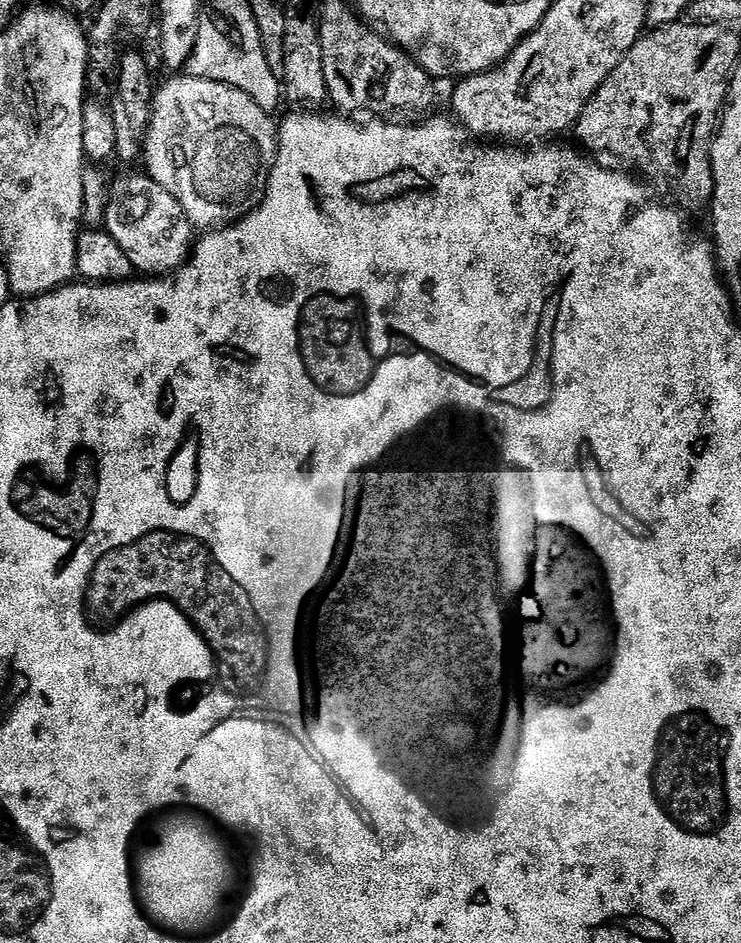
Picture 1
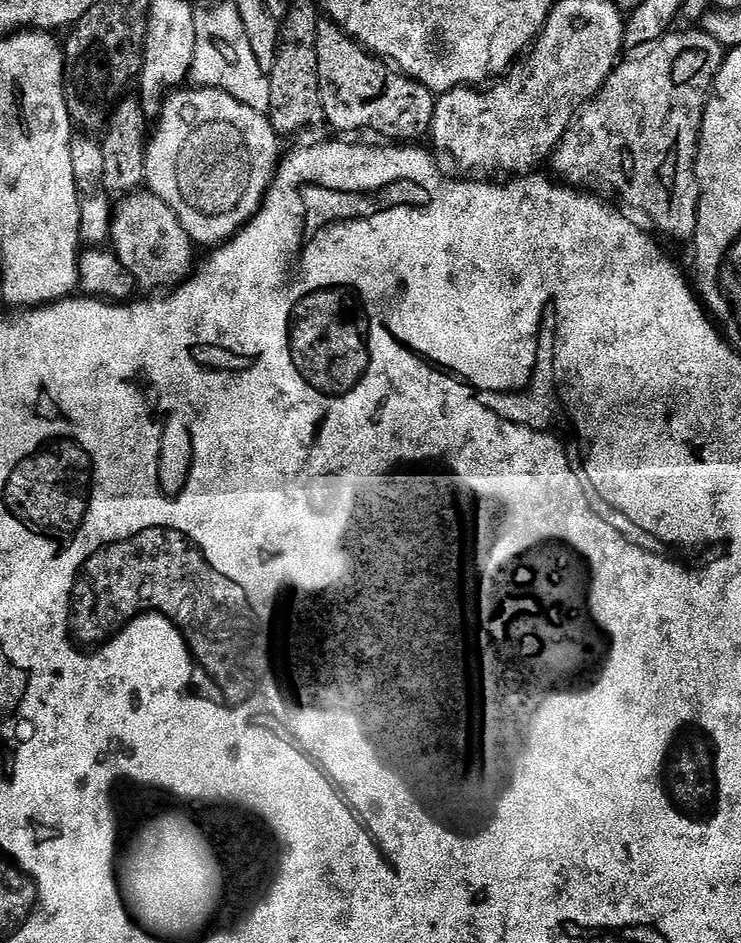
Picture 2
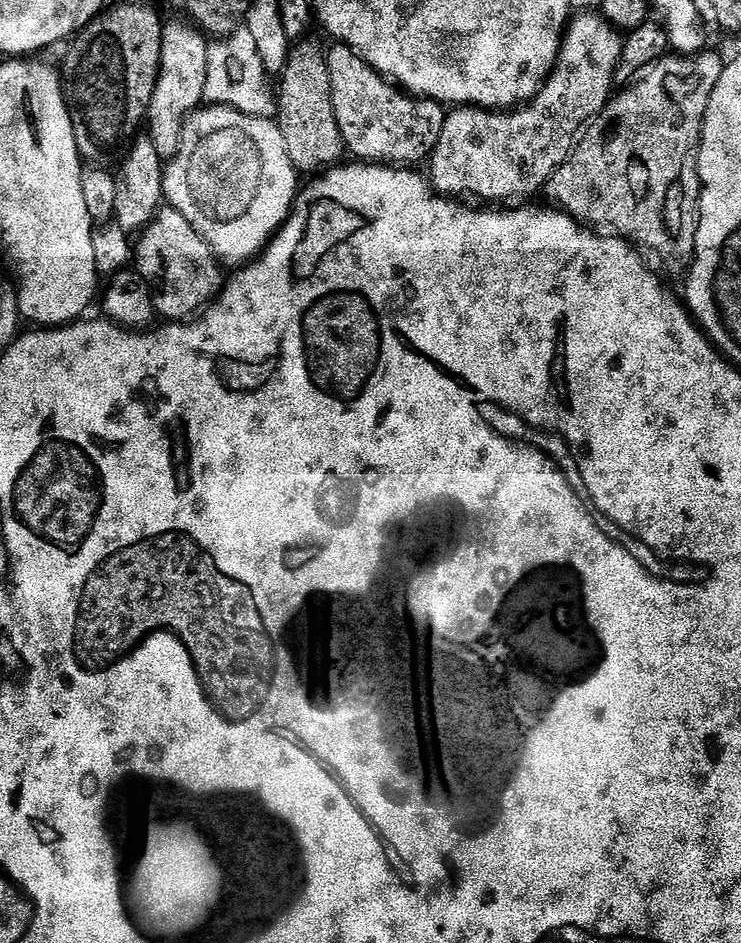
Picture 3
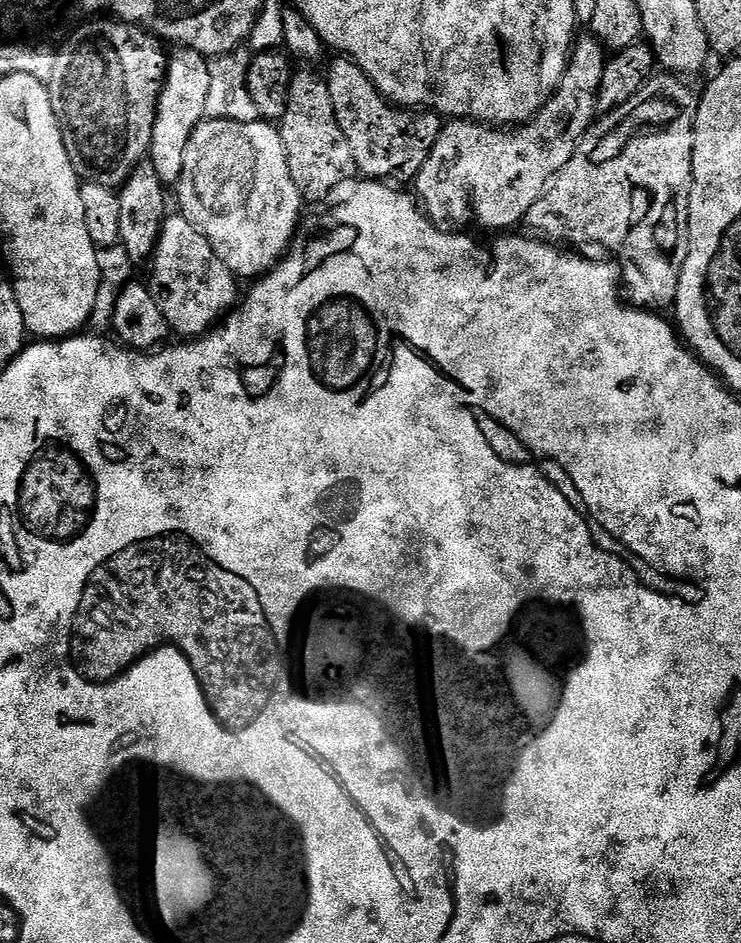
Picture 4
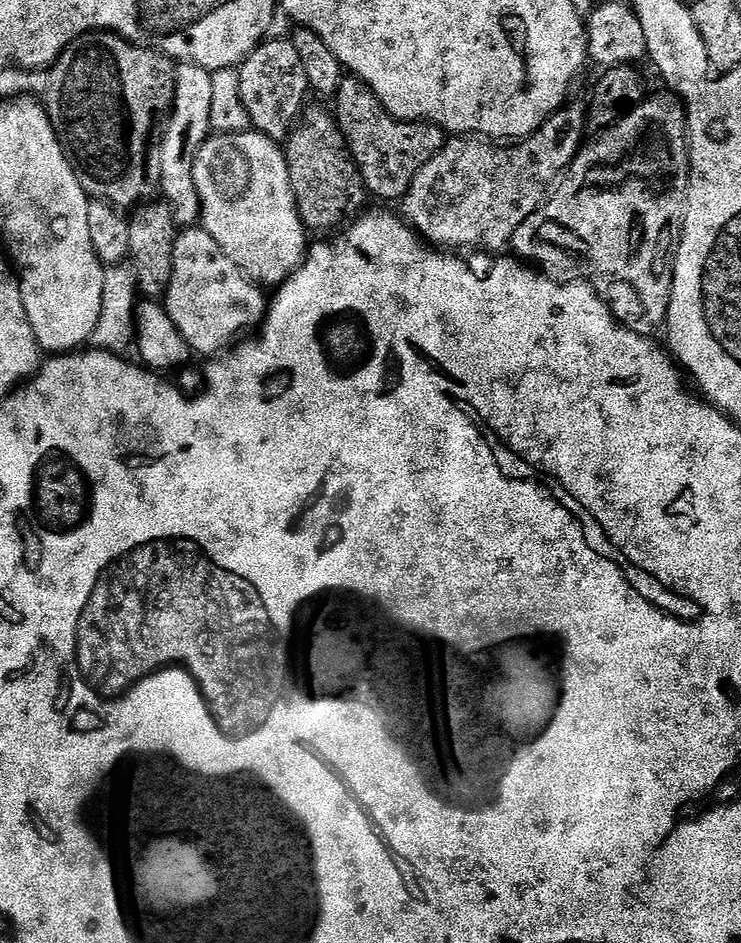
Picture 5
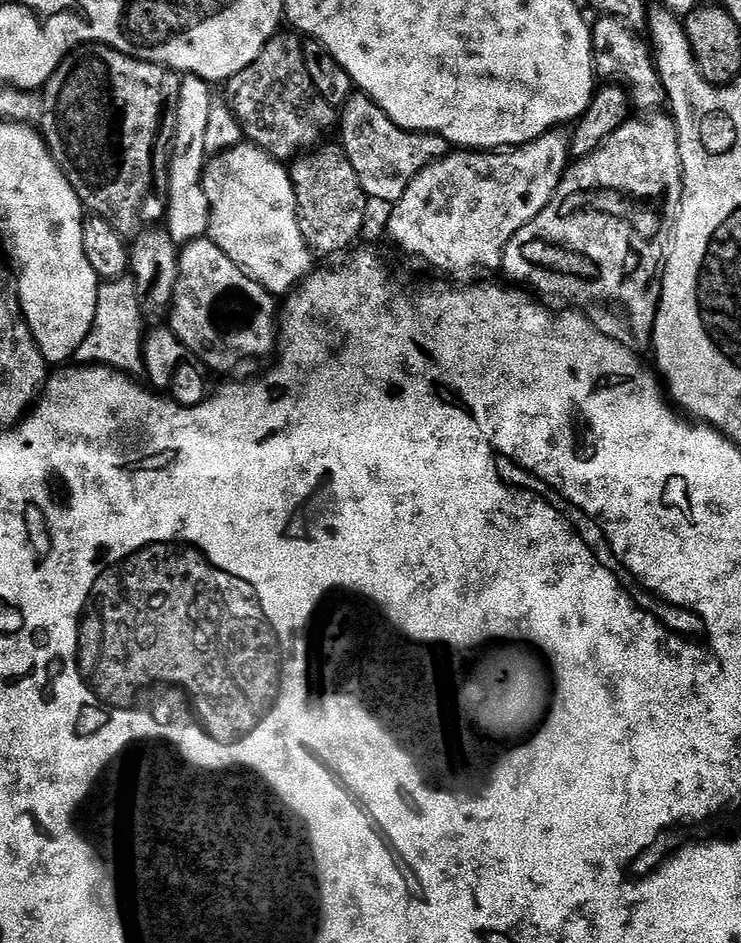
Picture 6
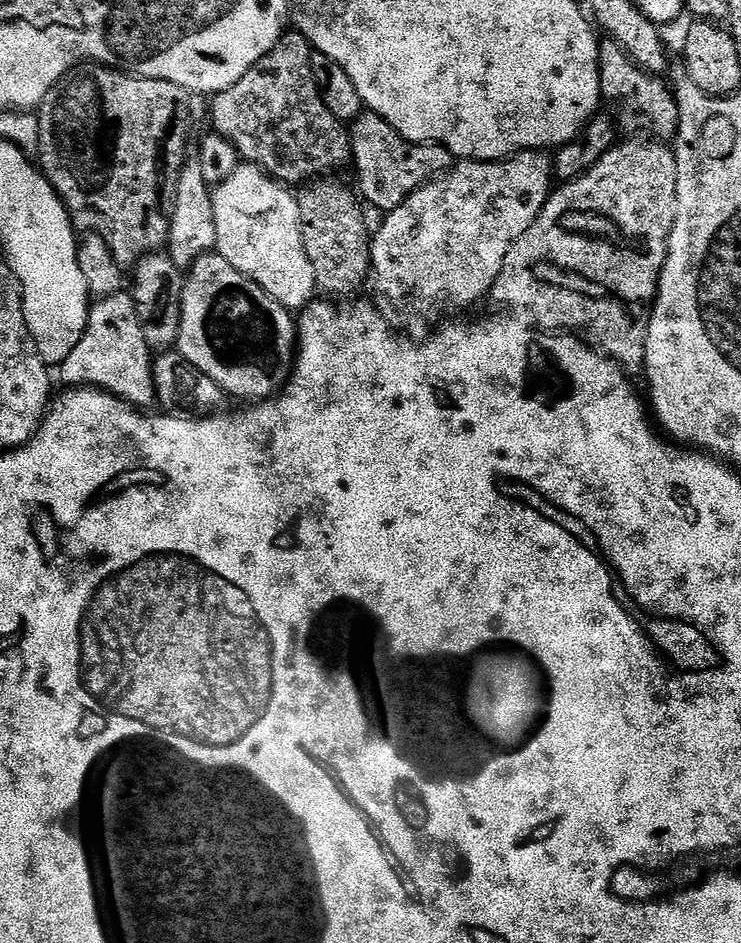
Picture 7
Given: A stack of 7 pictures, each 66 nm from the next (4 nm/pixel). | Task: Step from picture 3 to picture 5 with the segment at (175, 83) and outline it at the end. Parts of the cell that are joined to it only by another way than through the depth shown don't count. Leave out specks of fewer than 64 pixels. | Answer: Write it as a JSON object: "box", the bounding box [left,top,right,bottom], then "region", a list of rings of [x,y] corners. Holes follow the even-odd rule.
{"box":[159,64,214,226],"region":[[[180,64],[176,69],[176,89],[172,112],[164,126],[164,137],[160,147],[159,195],[163,203],[172,207],[177,225],[192,226],[200,218],[200,199],[194,186],[194,158],[198,150],[208,141],[212,132],[210,106],[214,103],[212,73],[197,64]]]}

